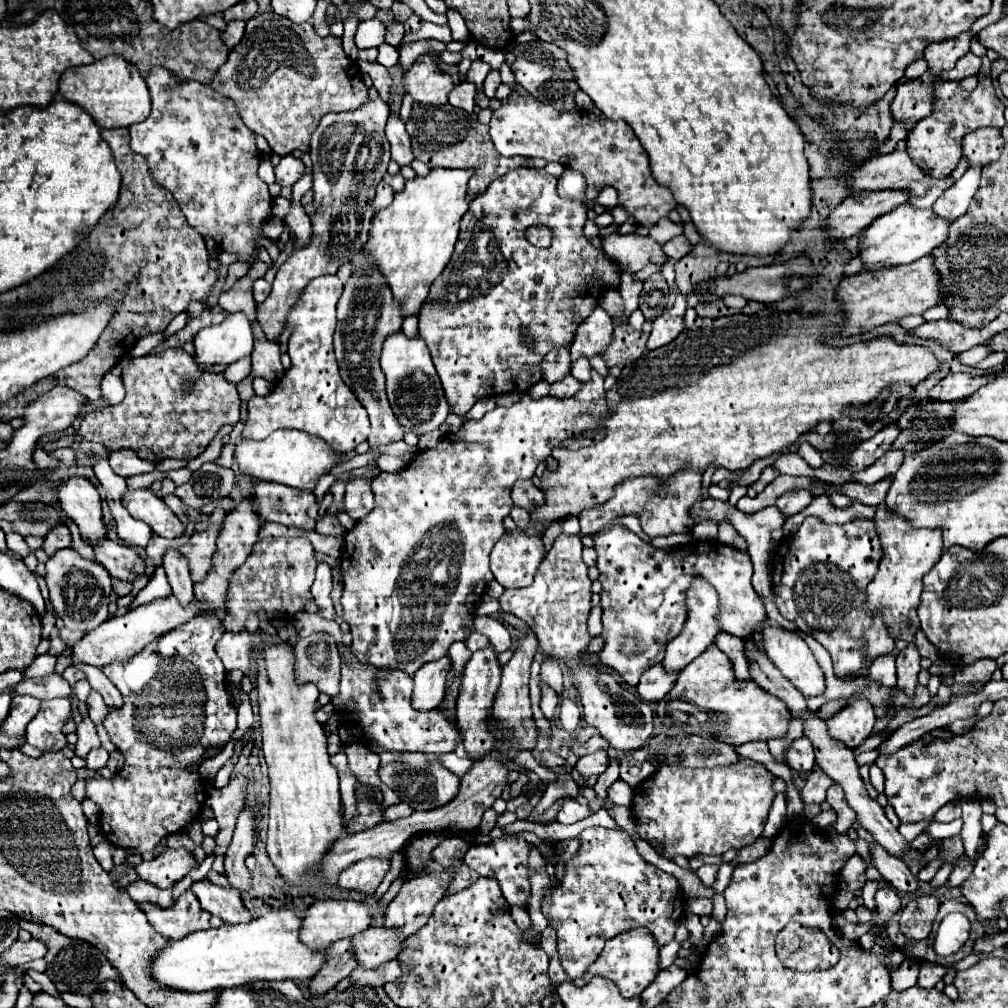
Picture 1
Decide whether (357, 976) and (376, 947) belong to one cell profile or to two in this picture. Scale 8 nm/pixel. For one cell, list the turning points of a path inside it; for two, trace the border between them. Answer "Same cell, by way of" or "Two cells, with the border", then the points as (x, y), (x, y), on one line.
Two cells, with the border (357, 967), (371, 970), (397, 958)

